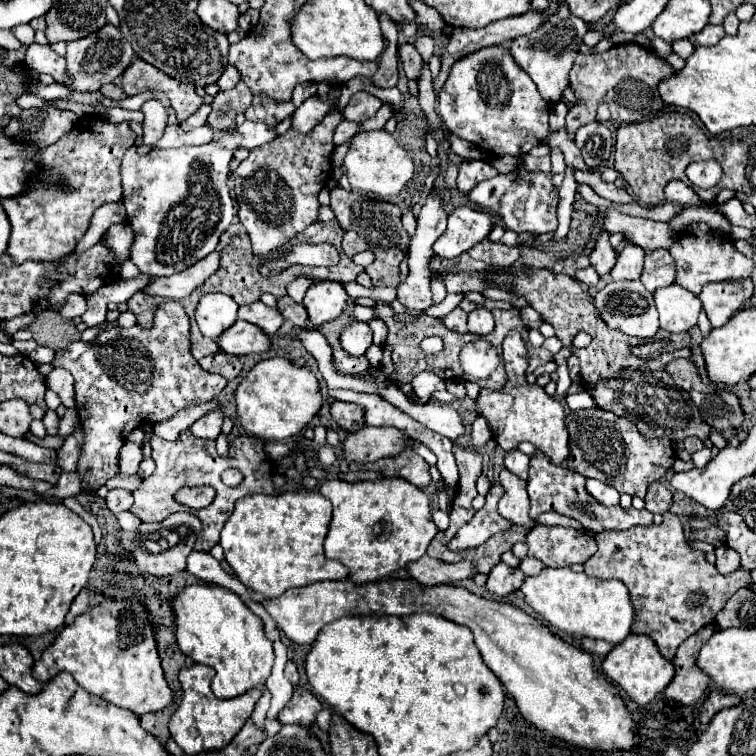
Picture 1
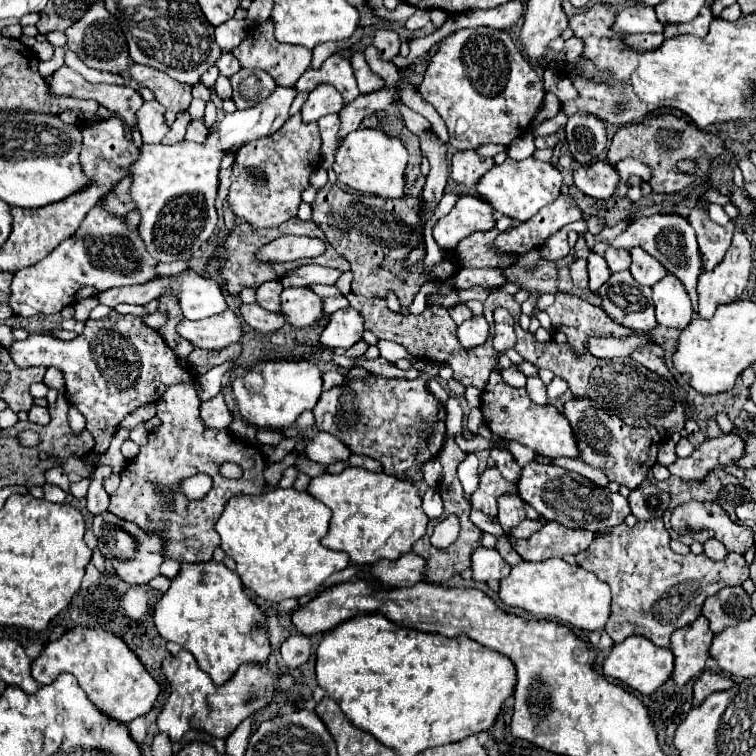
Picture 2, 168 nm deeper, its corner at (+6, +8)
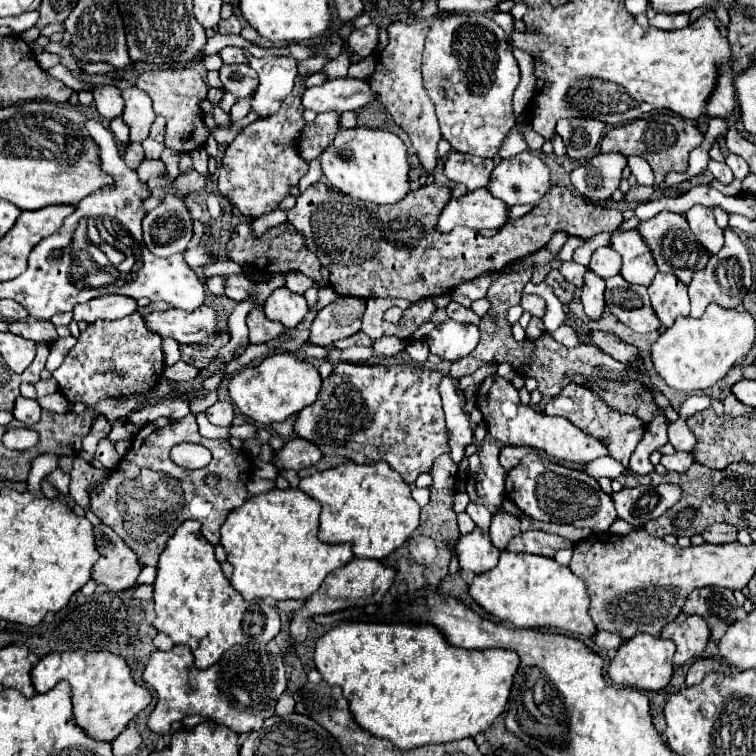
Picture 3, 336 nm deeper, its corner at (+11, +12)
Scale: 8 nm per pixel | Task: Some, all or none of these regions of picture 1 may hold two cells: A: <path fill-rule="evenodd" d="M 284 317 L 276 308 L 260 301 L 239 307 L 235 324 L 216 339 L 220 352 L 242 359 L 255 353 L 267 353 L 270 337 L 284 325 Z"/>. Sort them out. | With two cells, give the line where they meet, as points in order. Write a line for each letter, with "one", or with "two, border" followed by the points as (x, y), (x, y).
A: two, border (237, 319), (244, 319), (254, 324), (269, 337)

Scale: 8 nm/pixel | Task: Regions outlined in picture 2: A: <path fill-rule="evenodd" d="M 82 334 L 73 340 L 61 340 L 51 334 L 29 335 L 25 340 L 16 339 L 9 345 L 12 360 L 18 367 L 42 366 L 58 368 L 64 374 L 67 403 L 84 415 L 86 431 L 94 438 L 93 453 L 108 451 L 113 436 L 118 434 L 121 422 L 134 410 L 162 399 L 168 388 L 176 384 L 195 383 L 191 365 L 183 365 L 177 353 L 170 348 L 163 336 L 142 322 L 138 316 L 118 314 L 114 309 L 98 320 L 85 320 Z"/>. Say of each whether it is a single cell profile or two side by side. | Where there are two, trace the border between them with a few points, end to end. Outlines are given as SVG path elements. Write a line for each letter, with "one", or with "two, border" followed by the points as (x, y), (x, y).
A: one

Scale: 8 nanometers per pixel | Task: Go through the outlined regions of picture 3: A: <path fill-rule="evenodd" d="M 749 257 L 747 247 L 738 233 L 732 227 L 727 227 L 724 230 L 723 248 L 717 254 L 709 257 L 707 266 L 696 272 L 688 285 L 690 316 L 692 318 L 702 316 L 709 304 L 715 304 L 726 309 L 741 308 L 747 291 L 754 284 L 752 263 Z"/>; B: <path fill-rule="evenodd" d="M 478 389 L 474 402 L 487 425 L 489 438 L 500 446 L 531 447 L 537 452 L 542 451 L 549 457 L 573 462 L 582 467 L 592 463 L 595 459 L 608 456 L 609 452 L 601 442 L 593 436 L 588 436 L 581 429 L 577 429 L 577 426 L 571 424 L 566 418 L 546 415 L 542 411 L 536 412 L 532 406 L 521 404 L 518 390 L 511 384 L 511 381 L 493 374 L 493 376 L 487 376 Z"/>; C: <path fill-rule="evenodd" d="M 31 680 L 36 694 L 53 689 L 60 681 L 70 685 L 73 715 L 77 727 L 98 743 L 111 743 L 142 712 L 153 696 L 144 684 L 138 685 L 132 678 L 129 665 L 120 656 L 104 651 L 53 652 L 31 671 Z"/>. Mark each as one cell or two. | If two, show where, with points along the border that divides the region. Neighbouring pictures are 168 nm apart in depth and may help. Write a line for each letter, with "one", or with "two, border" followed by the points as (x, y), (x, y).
A: one
B: one
C: one

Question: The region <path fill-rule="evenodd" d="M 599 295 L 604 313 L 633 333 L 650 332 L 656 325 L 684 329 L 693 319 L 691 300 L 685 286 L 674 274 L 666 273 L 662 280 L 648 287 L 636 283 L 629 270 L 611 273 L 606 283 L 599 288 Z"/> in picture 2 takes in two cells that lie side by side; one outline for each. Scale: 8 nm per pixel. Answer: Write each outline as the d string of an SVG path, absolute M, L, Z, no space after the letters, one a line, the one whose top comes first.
M629 270L611 273L599 288L604 313L620 324L642 334L657 325L652 289L636 283Z
M666 273L651 289L657 325L686 328L693 319L693 309L680 279L674 274Z

